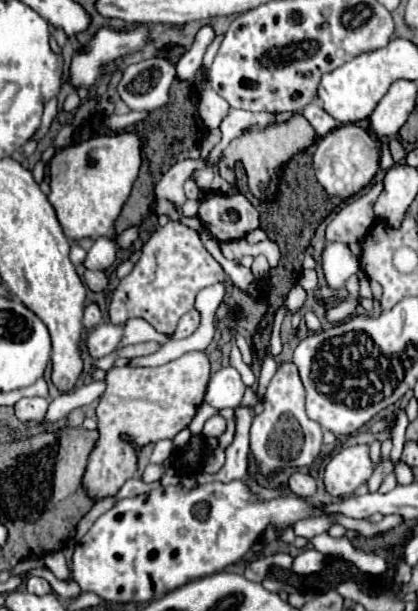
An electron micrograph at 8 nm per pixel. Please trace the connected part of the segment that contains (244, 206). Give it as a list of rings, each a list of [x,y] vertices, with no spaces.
[[[210,193],[202,199],[200,221],[214,239],[234,241],[258,227],[258,211],[242,195],[230,199],[224,193]]]

